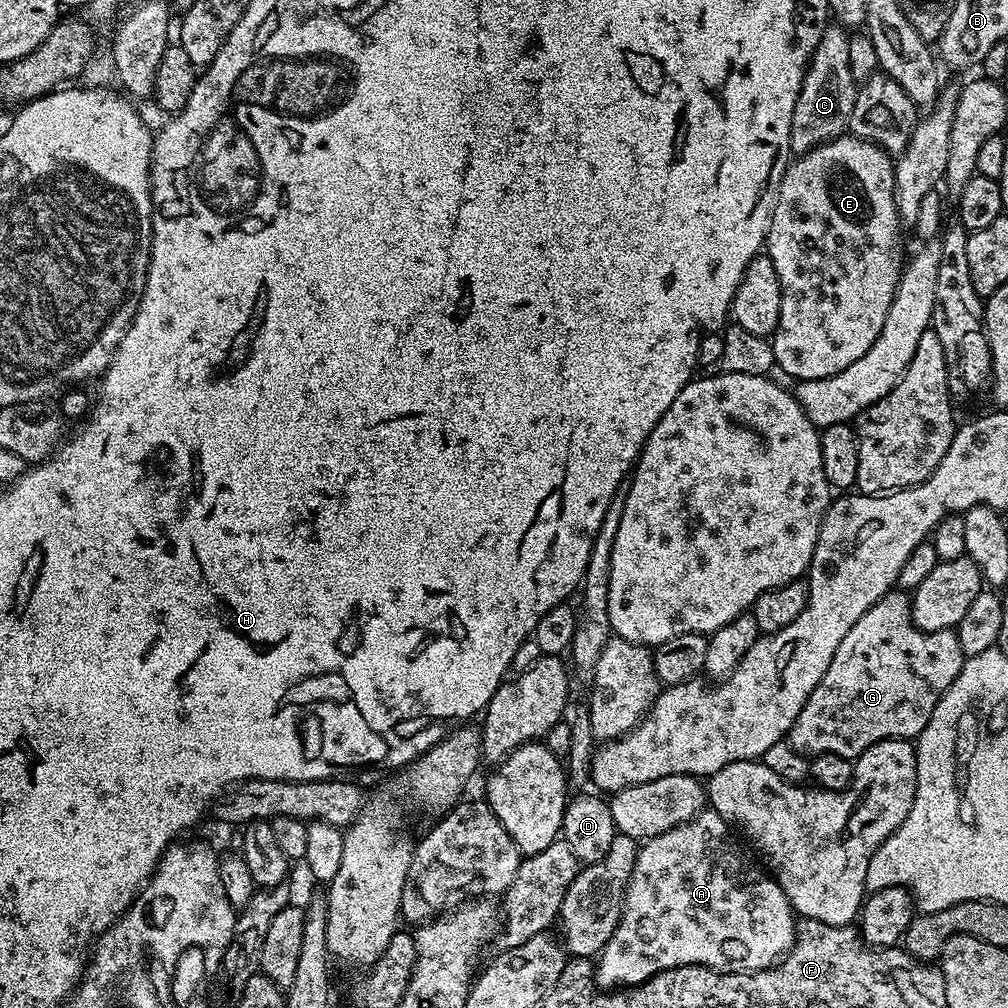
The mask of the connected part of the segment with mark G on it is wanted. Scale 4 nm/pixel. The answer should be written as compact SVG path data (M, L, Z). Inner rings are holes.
M904 590L887 592L850 626L838 650L834 650L834 658L830 658L822 682L818 682L810 698L806 698L806 706L802 706L802 714L798 714L786 740L794 751L808 758L834 754L850 761L883 740L912 740L919 736L926 722L930 722L934 706L938 706L942 694L946 694L954 678L958 678L965 659L962 642L958 642L953 629L923 632L912 621L909 593Z

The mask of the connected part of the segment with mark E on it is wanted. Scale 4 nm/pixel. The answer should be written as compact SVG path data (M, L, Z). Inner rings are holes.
M843 134L814 149L810 149L804 155L797 155L789 163L782 182L778 186L776 205L774 206L772 221L768 227L768 239L766 241L766 255L774 262L774 270L778 270L778 282L782 290L780 327L776 329L770 340L777 369L781 368L786 375L793 376L793 381L796 382L826 378L838 374L838 370L846 370L846 366L850 366L850 362L858 362L858 358L862 358L862 354L866 354L866 350L870 350L870 346L874 346L874 338L878 338L878 334L886 322L890 302L894 302L894 294L900 281L902 271L900 228L902 229L902 221L900 215L896 212L896 169L894 160L877 144L872 144L869 140L861 140L858 136Z

